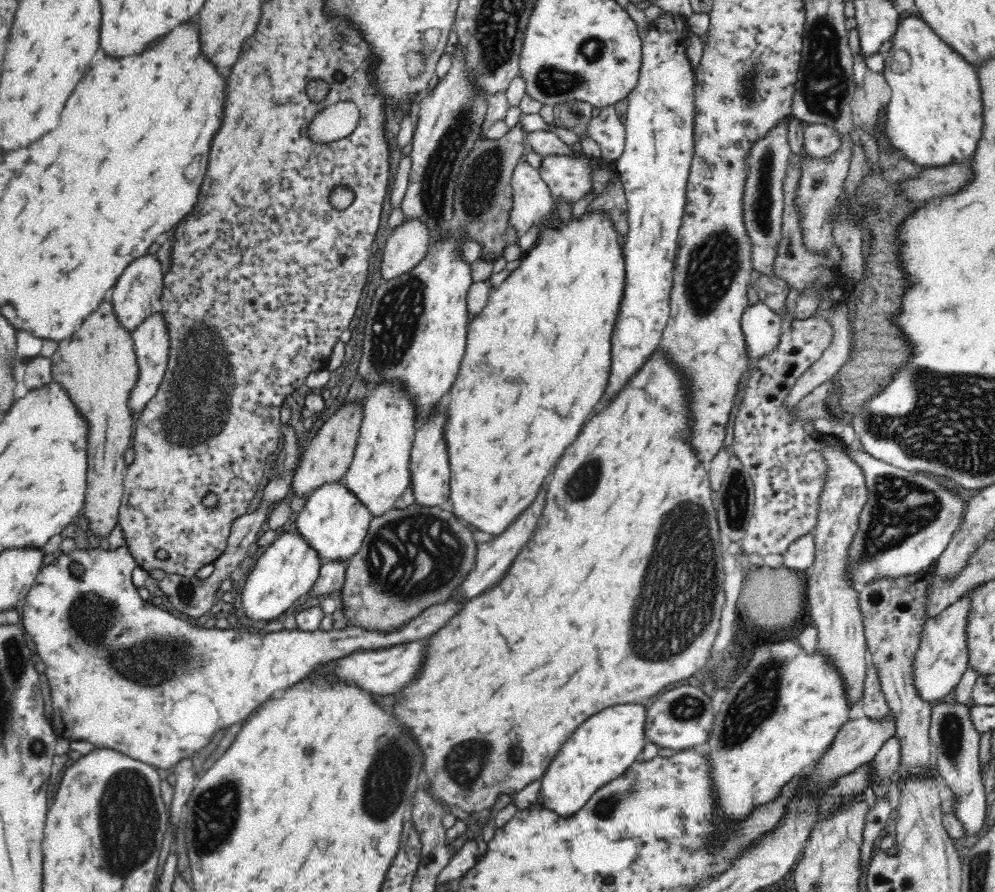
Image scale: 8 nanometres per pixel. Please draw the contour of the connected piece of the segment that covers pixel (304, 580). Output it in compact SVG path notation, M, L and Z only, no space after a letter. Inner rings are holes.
M281 532L279 538L269 545L266 551L258 558L254 569L252 569L245 581L244 588L241 590L241 606L243 607L246 618L258 620L263 623L283 618L288 608L300 596L308 594L310 588L314 586L321 565L320 559L316 555L316 550L312 549L300 535Z

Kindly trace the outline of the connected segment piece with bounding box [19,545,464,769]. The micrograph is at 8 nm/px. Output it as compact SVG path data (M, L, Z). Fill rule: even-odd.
M126 545L118 546L117 549L109 550L108 548L100 548L100 546L91 547L86 550L74 549L69 554L61 554L53 563L48 566L42 567L38 576L35 578L35 583L30 587L26 598L23 598L20 604L20 625L25 632L32 636L36 644L37 653L40 655L42 663L46 668L46 676L50 686L50 699L52 706L54 706L54 714L63 720L54 720L54 729L56 734L63 734L67 736L69 741L86 740L93 744L97 749L110 749L116 752L123 753L125 756L130 756L134 760L152 765L155 768L170 768L176 762L184 758L191 758L194 752L200 751L206 747L212 736L224 728L225 730L236 724L236 722L243 721L252 716L252 712L258 709L258 706L270 696L276 696L283 693L285 689L293 687L296 682L300 682L306 678L306 674L312 671L312 668L334 660L334 658L342 658L346 654L358 650L358 648L386 648L392 644L402 644L408 642L420 641L422 636L430 636L436 630L440 630L458 610L463 607L464 602L461 602L461 596L455 593L450 596L448 600L433 604L432 608L427 608L424 614L416 616L416 620L407 622L402 628L394 631L368 631L362 627L346 626L339 630L322 631L320 629L312 632L304 632L299 629L285 630L282 629L278 632L270 632L264 636L260 636L257 631L251 631L243 628L238 629L216 629L202 627L197 621L190 619L180 619L174 617L172 614L160 609L157 605L147 604L144 599L140 597L138 589L132 583L132 572L137 564L134 557L130 554L129 548Z

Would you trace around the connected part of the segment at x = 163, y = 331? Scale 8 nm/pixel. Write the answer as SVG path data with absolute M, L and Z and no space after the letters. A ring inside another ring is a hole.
M160 313L150 315L138 328L131 332L131 337L138 369L137 382L134 384L134 388L130 390L130 396L128 396L128 409L133 414L140 413L156 394L168 367L168 344L170 341L168 341L168 329L164 325L164 317Z

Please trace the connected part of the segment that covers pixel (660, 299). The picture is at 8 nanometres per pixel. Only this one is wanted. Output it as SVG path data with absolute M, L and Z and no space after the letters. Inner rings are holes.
M664 13L661 17L658 17L655 21L651 21L649 25L650 31L648 36L642 41L642 62L640 64L640 72L638 74L638 84L634 87L634 90L628 94L628 102L626 109L626 122L624 124L624 130L626 133L626 140L624 146L624 152L620 158L617 158L612 163L612 169L620 177L624 194L627 200L627 215L628 215L628 230L623 241L623 256L625 261L625 278L624 278L624 290L618 316L616 316L616 322L614 324L614 330L612 330L611 344L610 344L610 377L607 380L607 384L604 388L604 394L602 398L598 400L595 410L596 412L604 408L624 387L627 386L630 379L634 378L640 368L644 368L644 363L659 350L659 344L666 328L668 319L670 317L670 292L673 285L673 271L674 260L677 252L677 241L679 238L679 230L681 222L684 216L684 208L686 204L686 192L689 172L691 169L691 162L694 156L694 125L695 125L695 84L694 84L694 72L688 57L686 56L686 39L691 31L687 25L687 19L684 16L674 15L672 13Z

